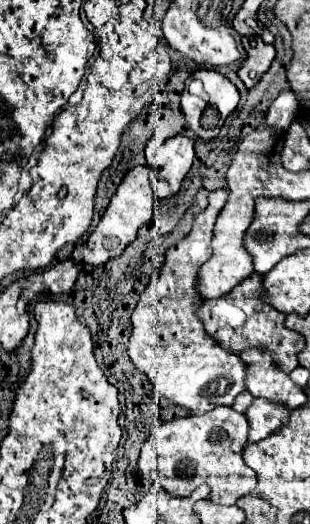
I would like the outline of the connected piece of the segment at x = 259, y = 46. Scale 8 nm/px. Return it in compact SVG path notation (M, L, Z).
M258 35L248 37L248 41L246 41L246 37L242 37L242 45L248 51L248 59L242 63L238 75L244 81L244 85L248 89L252 89L260 81L260 77L268 71L270 63L274 61L276 49L274 49L274 45L264 43L262 37L258 37Z

